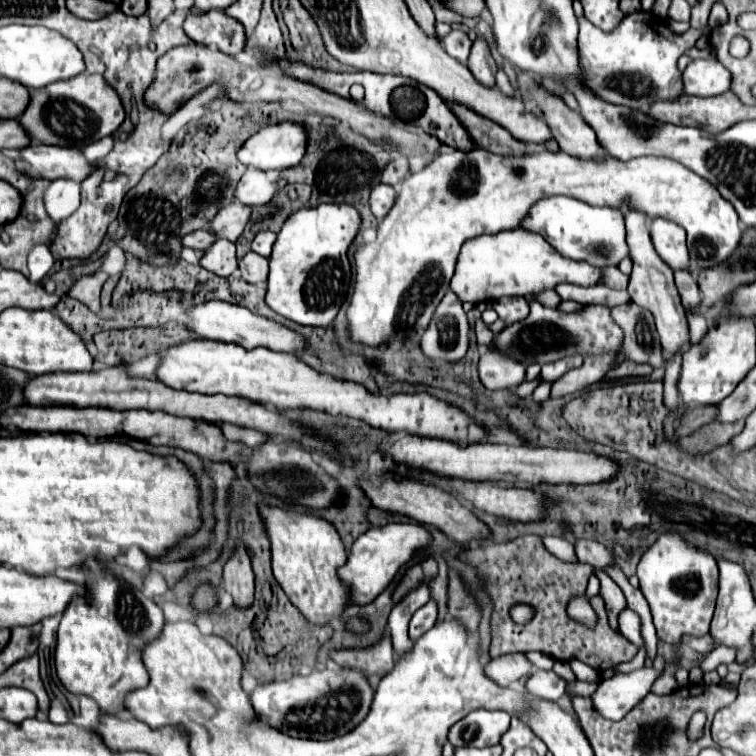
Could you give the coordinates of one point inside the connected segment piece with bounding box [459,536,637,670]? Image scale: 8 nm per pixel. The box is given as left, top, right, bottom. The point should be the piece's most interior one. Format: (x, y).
(544, 581)

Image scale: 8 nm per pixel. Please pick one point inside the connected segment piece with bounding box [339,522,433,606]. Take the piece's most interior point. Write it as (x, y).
(375, 558)

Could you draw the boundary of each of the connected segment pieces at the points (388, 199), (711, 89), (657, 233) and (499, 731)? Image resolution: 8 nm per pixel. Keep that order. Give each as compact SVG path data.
M379 184L371 190L371 198L369 198L369 204L371 204L371 212L375 214L377 220L383 220L387 216L387 212L391 210L391 206L395 204L395 188L389 186L389 184Z
M715 58L693 60L683 72L685 92L693 96L719 96L731 88L731 72Z
M655 218L651 224L651 240L661 256L661 260L671 268L671 270L689 270L689 252L685 246L685 230L681 226Z
M475 710L451 726L449 742L453 746L485 748L499 744L501 736L507 730L509 730L509 714L501 710L499 712Z

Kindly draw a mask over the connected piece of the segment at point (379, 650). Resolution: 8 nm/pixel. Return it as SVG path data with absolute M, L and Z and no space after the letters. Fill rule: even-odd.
M387 632L373 648L365 648L365 650L337 650L337 652L331 652L331 658L341 668L349 666L353 670L363 672L365 676L373 676L377 672L387 674L395 666L393 646L391 646L391 640L389 640Z

